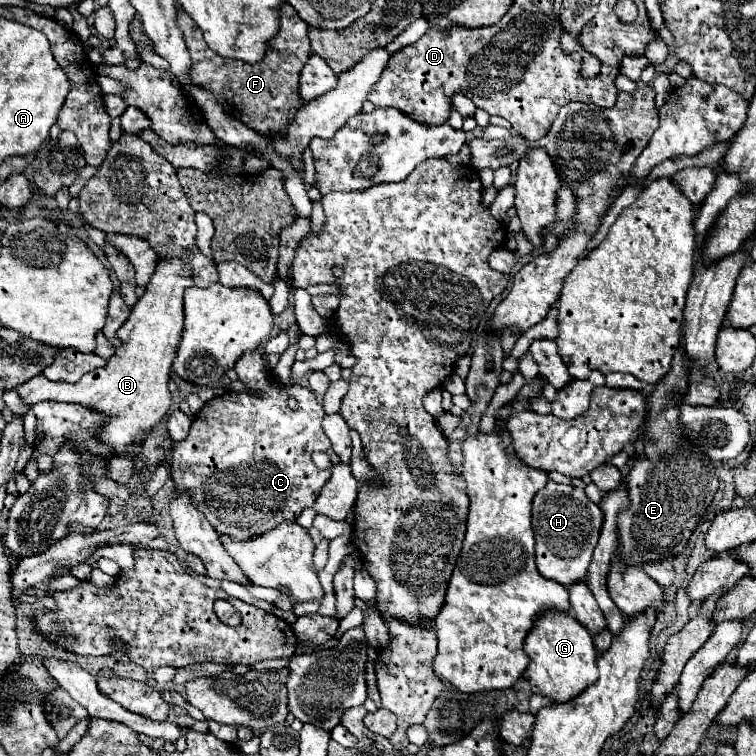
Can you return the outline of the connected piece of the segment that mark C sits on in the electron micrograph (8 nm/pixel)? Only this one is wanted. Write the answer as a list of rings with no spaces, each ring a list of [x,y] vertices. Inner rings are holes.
[[[260,350],[242,354],[234,370],[238,374],[238,380],[242,380],[258,394],[252,396],[248,392],[228,392],[208,400],[194,416],[188,436],[182,442],[174,444],[172,480],[176,486],[192,492],[194,504],[204,512],[214,530],[224,532],[236,540],[248,540],[272,530],[284,520],[296,520],[304,508],[314,504],[324,482],[330,478],[330,468],[318,468],[312,462],[312,452],[326,452],[332,464],[338,464],[340,458],[334,454],[330,438],[326,438],[322,430],[324,408],[312,390],[304,386],[300,386],[300,390],[290,390],[288,386],[280,388],[274,384],[272,380],[276,378],[266,368]],[[290,398],[298,402],[296,410],[288,406]]]

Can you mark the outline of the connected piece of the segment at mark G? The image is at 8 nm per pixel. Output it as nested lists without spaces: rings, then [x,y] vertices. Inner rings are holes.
[[[552,608],[544,610],[536,618],[532,630],[526,636],[524,652],[530,656],[526,674],[530,678],[532,692],[548,696],[554,702],[568,702],[578,692],[582,692],[584,688],[588,688],[598,680],[598,668],[596,668],[598,650],[594,648],[592,634],[568,612],[562,610],[554,612]]]

